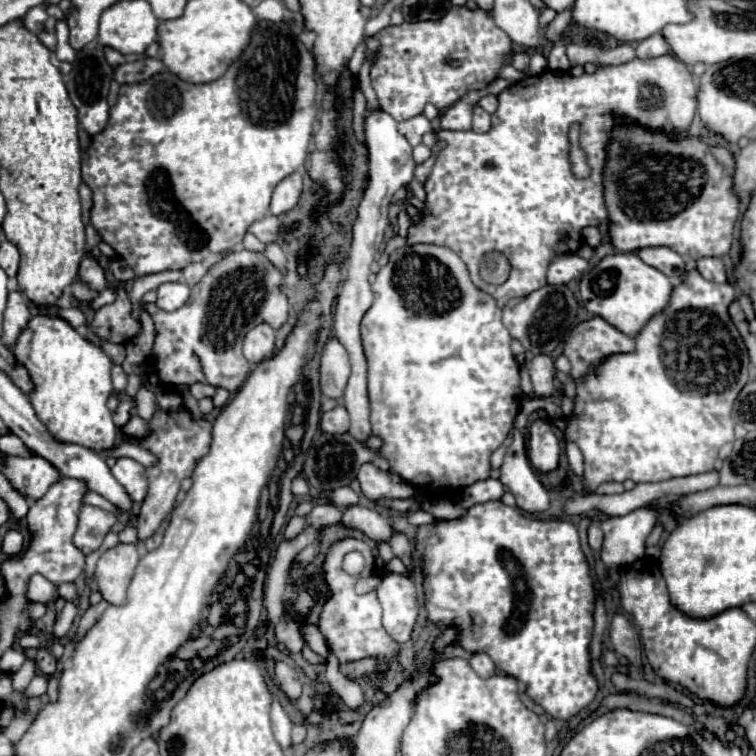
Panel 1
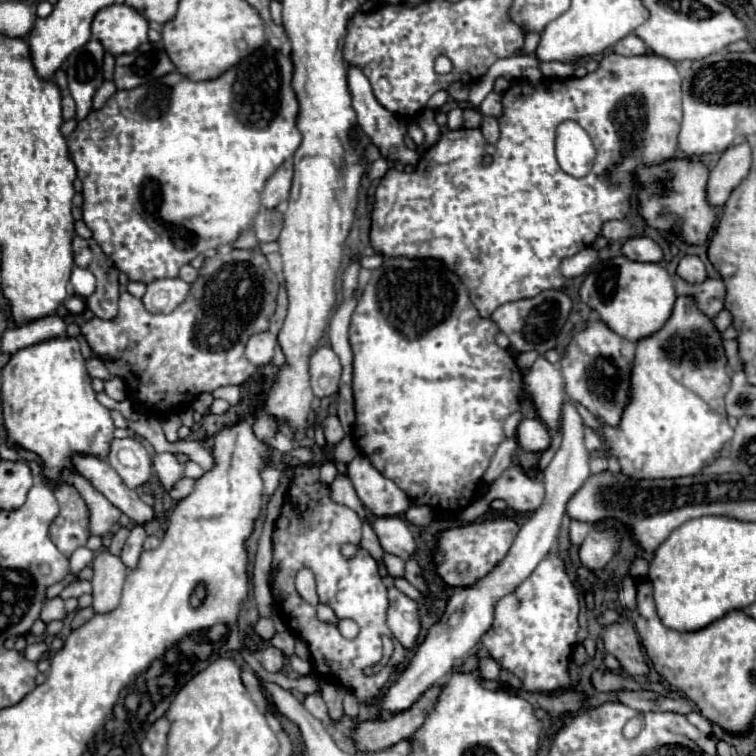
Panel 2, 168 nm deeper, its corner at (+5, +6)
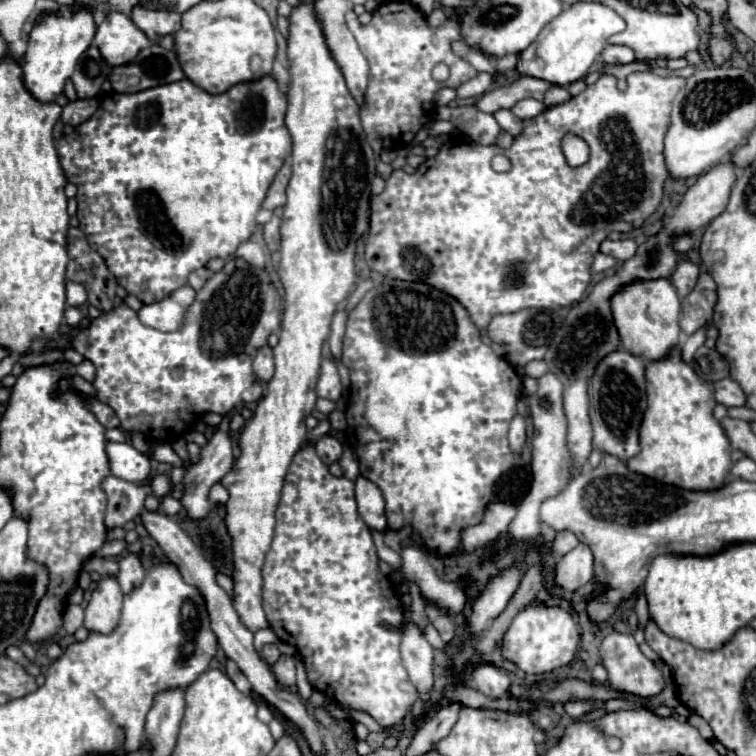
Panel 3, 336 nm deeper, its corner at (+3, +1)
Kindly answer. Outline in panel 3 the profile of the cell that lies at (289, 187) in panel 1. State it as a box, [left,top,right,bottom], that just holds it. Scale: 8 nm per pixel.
[262,162,292,210]

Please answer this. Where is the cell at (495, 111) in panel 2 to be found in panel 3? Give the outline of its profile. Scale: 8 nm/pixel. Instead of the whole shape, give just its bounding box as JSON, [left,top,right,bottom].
[494,110,522,136]

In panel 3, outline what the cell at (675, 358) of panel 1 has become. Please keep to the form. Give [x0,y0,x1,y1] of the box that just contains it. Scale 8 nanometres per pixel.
[626,348,732,490]

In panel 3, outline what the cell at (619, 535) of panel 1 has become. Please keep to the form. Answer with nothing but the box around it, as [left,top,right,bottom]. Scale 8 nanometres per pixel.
[556,546,594,590]

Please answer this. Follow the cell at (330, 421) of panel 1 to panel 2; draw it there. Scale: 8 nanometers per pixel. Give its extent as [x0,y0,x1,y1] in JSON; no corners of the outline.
[322,415,346,449]

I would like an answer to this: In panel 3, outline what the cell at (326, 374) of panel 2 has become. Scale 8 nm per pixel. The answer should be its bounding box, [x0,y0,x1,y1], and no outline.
[316,358,342,402]

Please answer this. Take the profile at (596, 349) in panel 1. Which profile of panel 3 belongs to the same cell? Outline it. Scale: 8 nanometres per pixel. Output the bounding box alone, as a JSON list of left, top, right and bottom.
[588,348,646,460]

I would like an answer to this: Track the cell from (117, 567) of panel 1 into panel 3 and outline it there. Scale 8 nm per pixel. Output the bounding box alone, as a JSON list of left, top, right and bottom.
[84,576,122,632]

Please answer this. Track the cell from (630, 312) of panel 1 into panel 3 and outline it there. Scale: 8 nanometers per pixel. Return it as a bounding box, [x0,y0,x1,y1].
[612,278,680,360]

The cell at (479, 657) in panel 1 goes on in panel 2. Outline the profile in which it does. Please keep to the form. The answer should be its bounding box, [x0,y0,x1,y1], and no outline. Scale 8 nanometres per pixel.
[478,659,500,681]

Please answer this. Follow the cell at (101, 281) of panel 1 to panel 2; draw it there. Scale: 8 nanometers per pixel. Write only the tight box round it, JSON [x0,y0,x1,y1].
[70,267,96,297]

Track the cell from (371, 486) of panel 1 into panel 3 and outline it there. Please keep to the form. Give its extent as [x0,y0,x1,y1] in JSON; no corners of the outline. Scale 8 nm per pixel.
[356,476,386,532]

